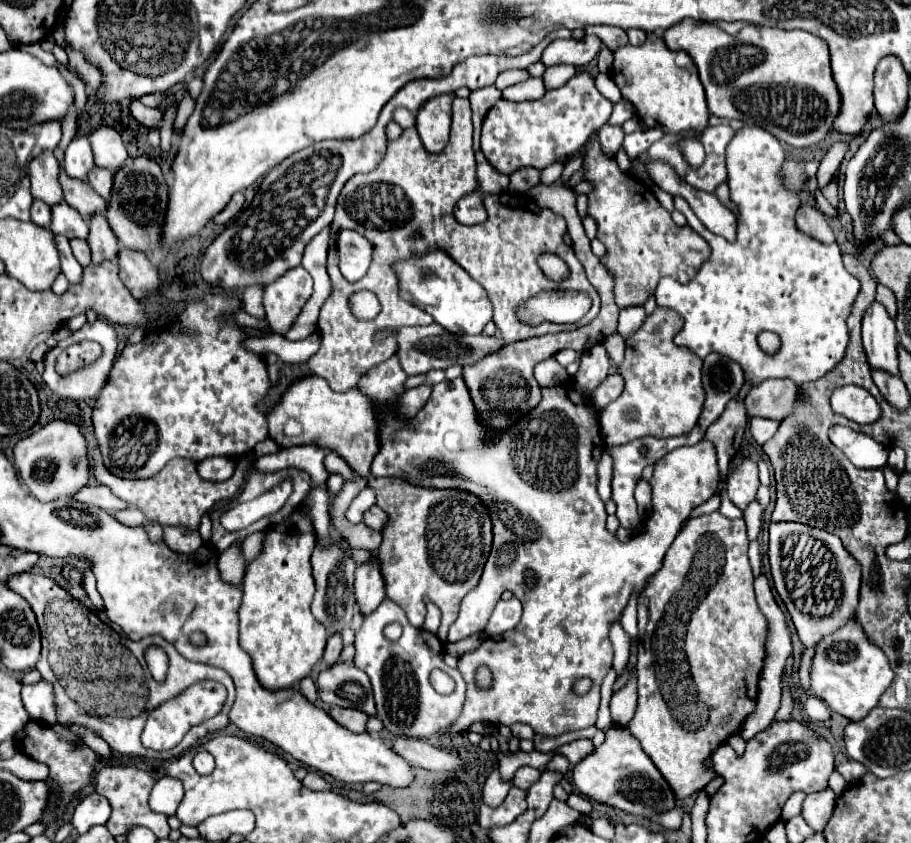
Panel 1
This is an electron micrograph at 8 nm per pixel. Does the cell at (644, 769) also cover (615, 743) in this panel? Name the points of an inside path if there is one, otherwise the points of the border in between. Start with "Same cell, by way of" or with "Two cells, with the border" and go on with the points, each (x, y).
Same cell, by way of (636, 751)

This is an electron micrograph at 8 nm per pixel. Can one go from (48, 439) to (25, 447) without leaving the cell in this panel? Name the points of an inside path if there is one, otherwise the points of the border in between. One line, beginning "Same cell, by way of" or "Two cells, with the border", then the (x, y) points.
Same cell, by way of (36, 440)

